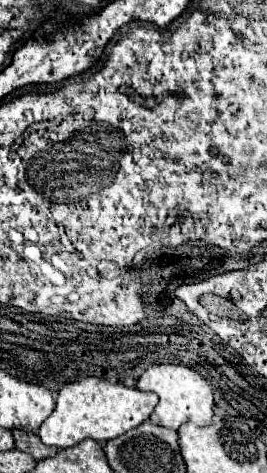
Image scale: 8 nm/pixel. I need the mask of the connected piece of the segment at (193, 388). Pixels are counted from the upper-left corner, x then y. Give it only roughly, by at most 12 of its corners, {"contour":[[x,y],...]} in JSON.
{"contour":[[154,364],[136,388],[158,394],[166,428],[212,422],[212,388],[184,364]]}

